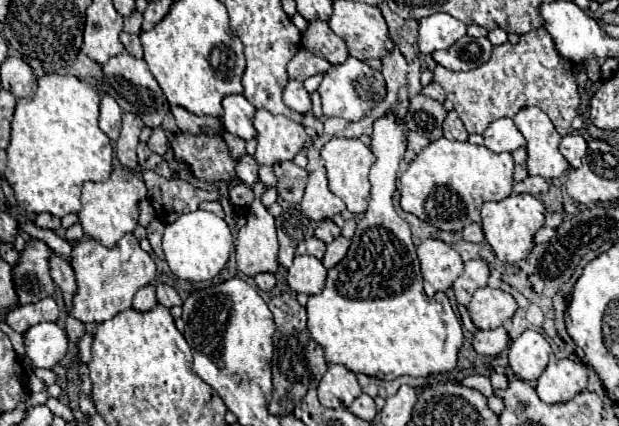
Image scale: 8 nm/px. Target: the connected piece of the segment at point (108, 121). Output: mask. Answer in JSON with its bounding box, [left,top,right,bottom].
[100,96,122,142]

